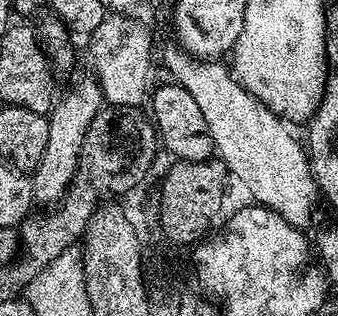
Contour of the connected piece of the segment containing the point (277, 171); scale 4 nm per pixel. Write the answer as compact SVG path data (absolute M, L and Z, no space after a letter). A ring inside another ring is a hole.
M171 44L162 54L162 62L177 85L183 86L192 94L192 100L200 104L200 112L204 112L204 120L214 141L217 157L226 163L226 169L242 181L242 186L251 194L253 201L259 206L266 206L274 210L288 224L299 228L306 228L310 217L314 214L314 201L319 201L320 191L318 181L314 178L314 171L310 169L307 151L294 139L291 127L279 115L274 114L256 96L252 96L234 79L229 65L221 66L218 60L199 60L187 54L177 45Z

